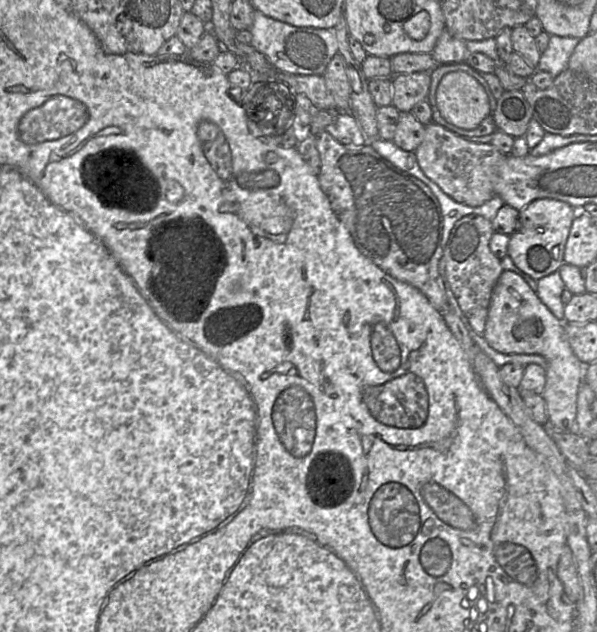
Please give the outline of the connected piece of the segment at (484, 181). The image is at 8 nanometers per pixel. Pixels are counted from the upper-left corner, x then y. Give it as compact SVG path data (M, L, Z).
M430 122L425 125L424 138L414 154L423 173L456 202L477 207L496 196L494 174L506 154L490 143L468 141L441 125Z

